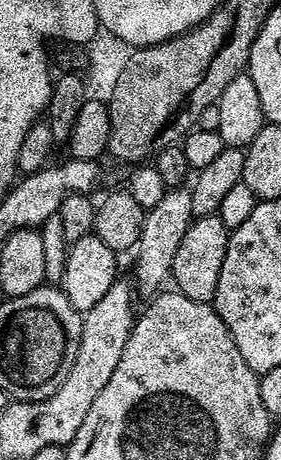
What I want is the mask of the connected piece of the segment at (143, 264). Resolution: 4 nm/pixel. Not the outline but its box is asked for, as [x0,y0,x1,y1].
[132,187,194,295]

